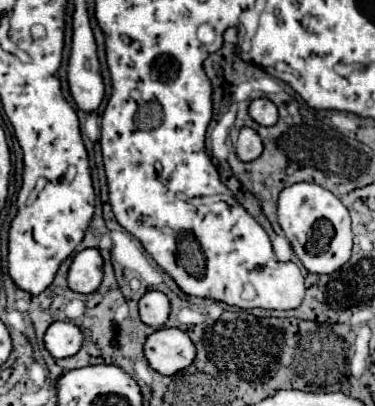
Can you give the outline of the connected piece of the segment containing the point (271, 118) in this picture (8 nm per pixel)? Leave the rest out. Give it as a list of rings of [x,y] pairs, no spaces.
[[[259,98],[249,104],[249,116],[261,126],[273,126],[277,122],[277,108],[271,100]]]

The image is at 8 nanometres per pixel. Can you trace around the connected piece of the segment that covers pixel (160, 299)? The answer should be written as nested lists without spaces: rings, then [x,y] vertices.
[[[157,290],[145,292],[139,300],[139,316],[147,326],[161,328],[169,316],[169,298]]]

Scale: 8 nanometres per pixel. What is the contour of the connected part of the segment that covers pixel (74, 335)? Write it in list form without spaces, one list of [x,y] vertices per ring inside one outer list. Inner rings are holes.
[[[53,322],[45,332],[45,348],[57,360],[77,354],[81,342],[83,342],[83,334],[71,322]]]

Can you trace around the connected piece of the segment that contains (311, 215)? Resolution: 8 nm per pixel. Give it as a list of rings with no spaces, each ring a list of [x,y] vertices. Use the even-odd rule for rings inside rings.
[[[299,182],[287,186],[279,194],[277,202],[277,220],[291,242],[297,258],[301,264],[313,274],[333,274],[341,268],[353,248],[353,234],[351,234],[351,218],[347,208],[335,198],[329,190],[313,184],[313,182]]]

